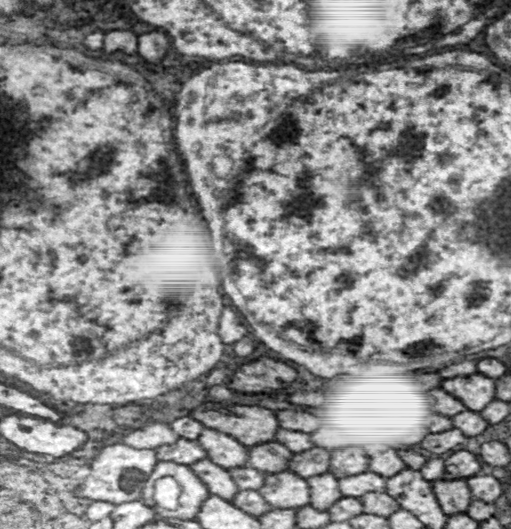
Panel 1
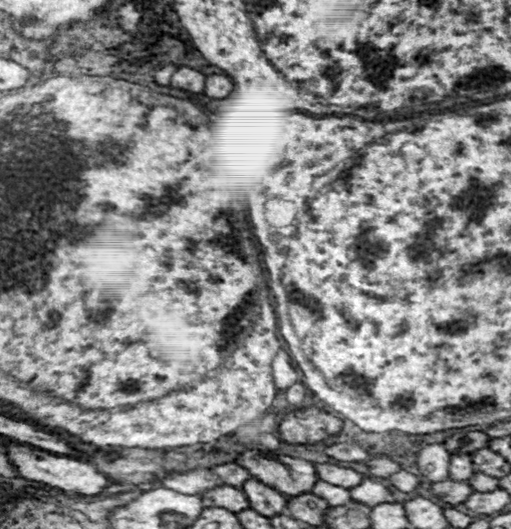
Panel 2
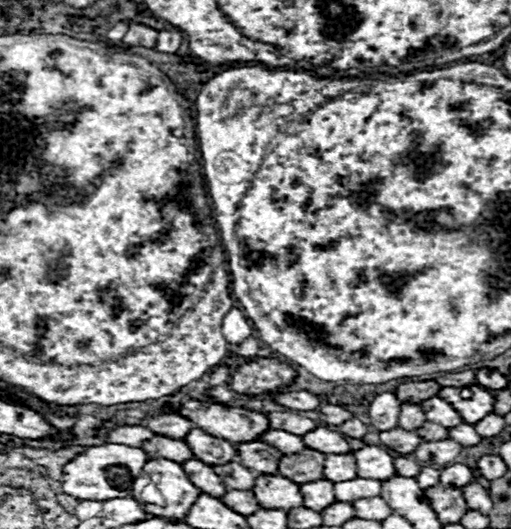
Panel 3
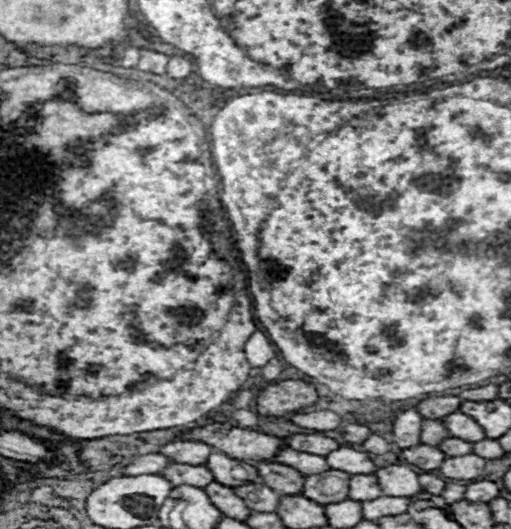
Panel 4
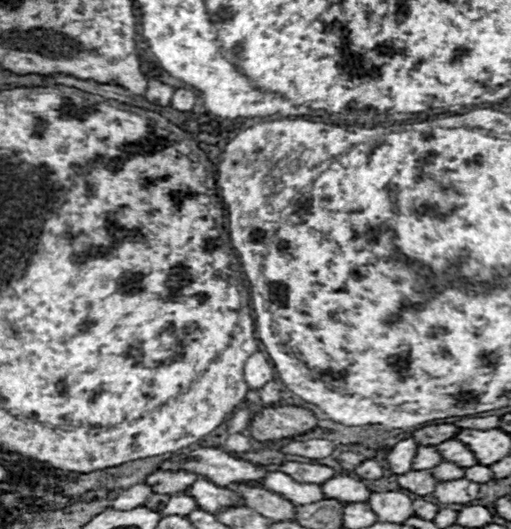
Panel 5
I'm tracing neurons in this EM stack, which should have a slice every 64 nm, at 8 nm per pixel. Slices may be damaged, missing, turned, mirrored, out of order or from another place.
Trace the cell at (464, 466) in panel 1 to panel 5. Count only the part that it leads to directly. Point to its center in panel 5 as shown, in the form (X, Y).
(477, 516)

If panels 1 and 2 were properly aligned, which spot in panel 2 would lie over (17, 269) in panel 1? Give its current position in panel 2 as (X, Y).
(73, 308)

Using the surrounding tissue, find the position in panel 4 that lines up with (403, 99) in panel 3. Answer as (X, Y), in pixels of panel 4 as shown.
(417, 116)

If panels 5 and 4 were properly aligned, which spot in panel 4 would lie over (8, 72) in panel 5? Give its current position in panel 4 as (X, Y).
(6, 50)

